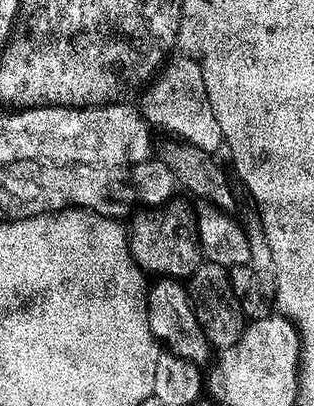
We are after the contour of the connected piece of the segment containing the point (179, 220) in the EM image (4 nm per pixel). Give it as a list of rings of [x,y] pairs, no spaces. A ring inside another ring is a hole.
[[[175,205],[151,208],[146,212],[136,213],[130,219],[131,258],[144,275],[186,280],[198,268],[199,263],[204,261],[199,247],[194,209],[190,205],[188,207]]]

